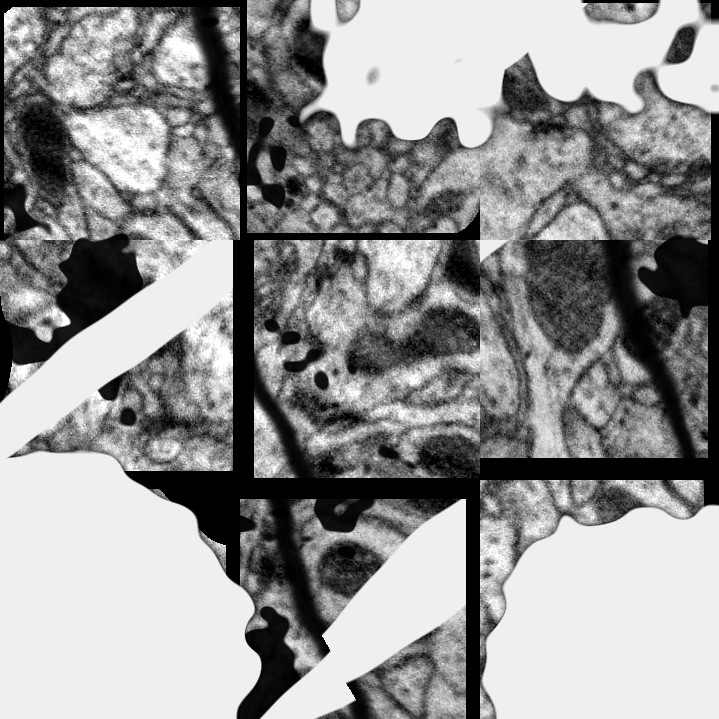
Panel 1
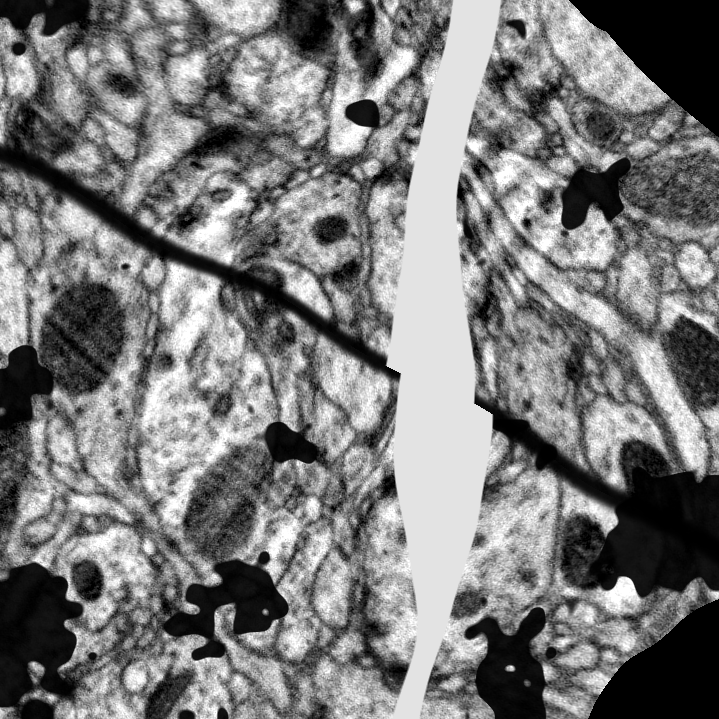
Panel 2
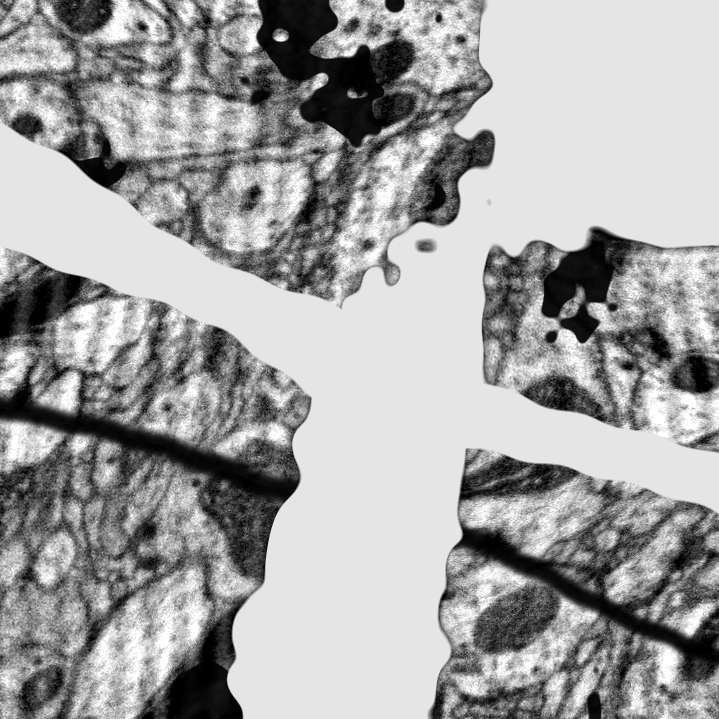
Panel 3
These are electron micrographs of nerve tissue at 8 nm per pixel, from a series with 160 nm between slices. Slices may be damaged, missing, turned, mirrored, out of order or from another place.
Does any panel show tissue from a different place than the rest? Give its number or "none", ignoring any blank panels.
none

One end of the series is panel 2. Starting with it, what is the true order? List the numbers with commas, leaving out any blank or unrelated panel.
2, 3, 1

